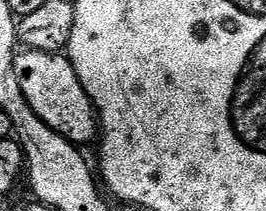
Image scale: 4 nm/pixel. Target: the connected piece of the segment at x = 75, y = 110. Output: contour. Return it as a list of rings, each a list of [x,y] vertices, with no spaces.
[[[24,49],[16,53],[17,81],[21,83],[21,92],[25,92],[25,100],[29,100],[29,108],[70,142],[84,144],[91,142],[101,130],[101,123],[97,117],[95,105],[90,96],[85,92],[83,85],[77,80],[77,72],[73,68],[71,59],[66,53],[50,54]]]

